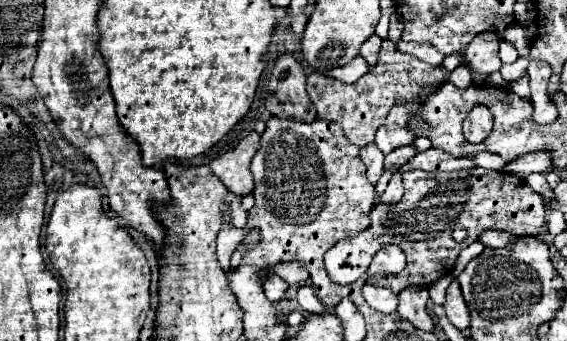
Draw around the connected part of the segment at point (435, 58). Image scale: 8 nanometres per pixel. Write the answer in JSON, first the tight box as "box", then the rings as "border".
{"box":[398,41,446,65],"border":[[[400,41],[398,51],[410,53],[410,55],[414,55],[414,57],[418,57],[418,59],[430,63],[430,65],[442,65],[442,59],[446,57],[436,47],[432,47],[430,43],[406,43],[406,41]]]}

